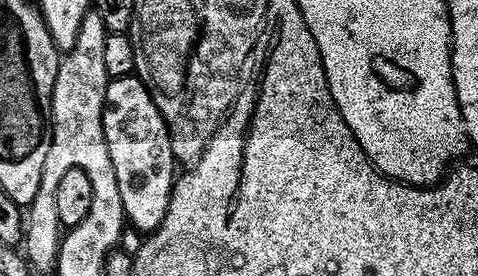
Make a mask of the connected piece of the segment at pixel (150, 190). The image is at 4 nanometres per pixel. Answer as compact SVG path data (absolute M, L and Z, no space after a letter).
M137 74L109 80L104 93L103 131L123 198L125 218L131 224L134 222L135 229L141 233L155 231L168 209L176 178L176 160L164 117L160 109L156 109L149 87Z

